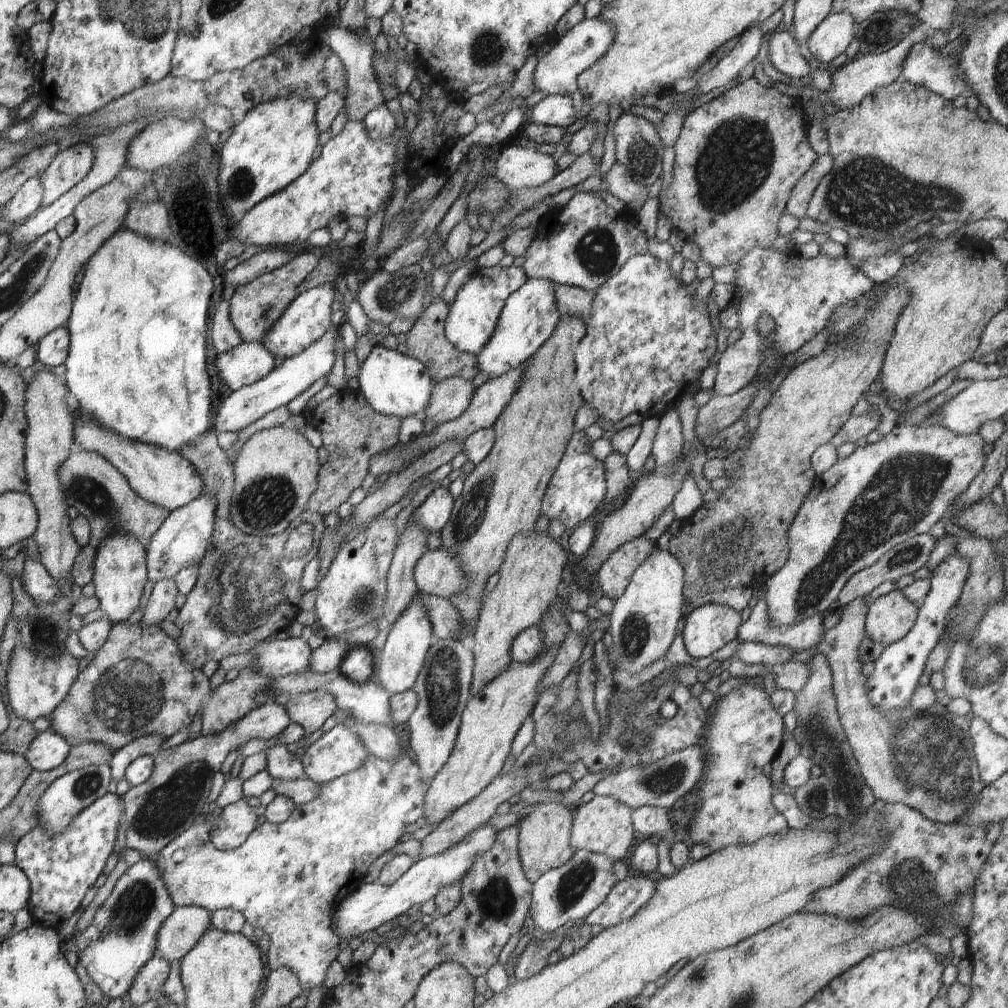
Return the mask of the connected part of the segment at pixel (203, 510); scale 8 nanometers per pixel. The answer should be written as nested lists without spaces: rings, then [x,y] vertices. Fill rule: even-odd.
[[[204,493],[180,509],[169,512],[146,549],[148,579],[153,583],[173,579],[182,569],[201,563],[213,538],[216,506],[217,498]]]

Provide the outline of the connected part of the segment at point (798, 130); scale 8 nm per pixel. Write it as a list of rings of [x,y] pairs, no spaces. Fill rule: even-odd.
[[[752,75],[746,82],[691,110],[673,148],[672,184],[661,190],[659,210],[672,222],[672,229],[678,228],[698,246],[702,260],[713,269],[738,264],[752,248],[772,247],[779,235],[778,220],[786,213],[792,188],[819,157],[808,143],[802,101],[774,87],[760,85]],[[740,182],[750,190],[740,190]]]

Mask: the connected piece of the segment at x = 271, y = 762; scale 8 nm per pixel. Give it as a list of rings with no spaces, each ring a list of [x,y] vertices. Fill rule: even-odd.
[[[276,745],[267,750],[267,767],[272,778],[278,780],[298,780],[307,778],[301,758],[292,754],[286,745]]]

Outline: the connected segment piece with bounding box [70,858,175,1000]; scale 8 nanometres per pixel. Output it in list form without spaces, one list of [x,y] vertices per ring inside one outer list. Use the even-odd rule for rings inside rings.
[[[143,858],[119,878],[112,893],[94,914],[90,926],[70,937],[70,945],[78,953],[80,964],[100,986],[103,996],[110,1000],[126,997],[138,970],[154,957],[158,930],[174,909],[160,870],[150,858]]]

